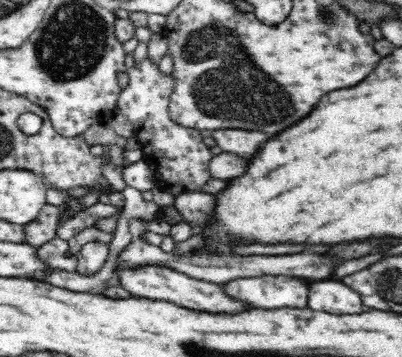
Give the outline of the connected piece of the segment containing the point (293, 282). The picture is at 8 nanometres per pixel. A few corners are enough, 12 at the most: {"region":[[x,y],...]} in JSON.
{"region":[[284,275],[222,284],[249,308],[303,308],[308,287]]}

